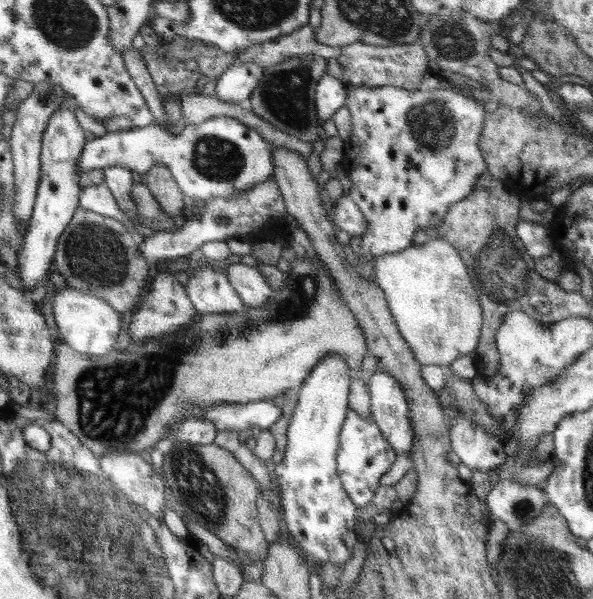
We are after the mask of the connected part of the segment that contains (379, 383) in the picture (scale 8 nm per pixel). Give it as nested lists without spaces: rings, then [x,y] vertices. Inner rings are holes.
[[[378,369],[369,378],[370,416],[377,423],[383,437],[391,443],[394,454],[409,453],[413,447],[409,405],[401,383],[387,371]]]

